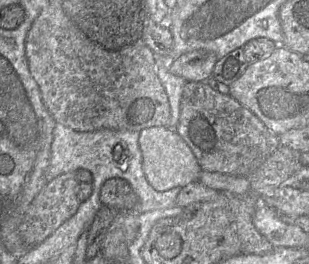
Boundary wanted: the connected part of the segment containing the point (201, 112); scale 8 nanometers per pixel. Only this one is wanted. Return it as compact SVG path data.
M188 81L185 84L175 130L191 148L201 168L209 172L247 177L280 146L279 136L271 132L254 113L229 94L212 89L206 82Z

